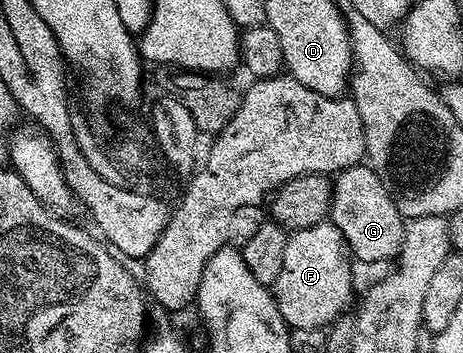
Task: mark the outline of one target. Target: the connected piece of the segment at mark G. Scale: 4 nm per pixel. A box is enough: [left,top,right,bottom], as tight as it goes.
[329,165,405,263]

